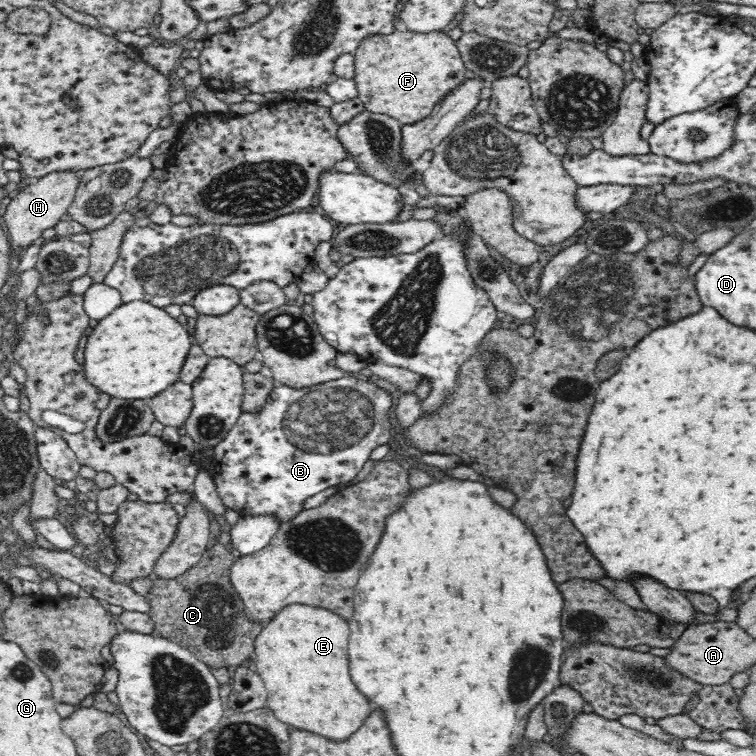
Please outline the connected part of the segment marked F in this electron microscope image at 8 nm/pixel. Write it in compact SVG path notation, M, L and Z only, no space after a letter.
M407 29L395 30L392 34L368 35L360 41L352 55L354 65L352 79L357 86L357 98L360 99L365 110L395 118L402 125L426 118L432 112L432 107L444 98L451 88L466 79L464 72L467 66L460 56L455 40L448 37L445 30L417 33Z

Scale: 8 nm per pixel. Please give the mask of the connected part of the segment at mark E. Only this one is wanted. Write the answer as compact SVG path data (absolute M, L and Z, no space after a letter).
M298 603L283 606L254 637L252 662L265 685L267 707L290 728L310 730L332 741L342 741L360 728L360 722L372 710L348 674L348 622L330 610Z

